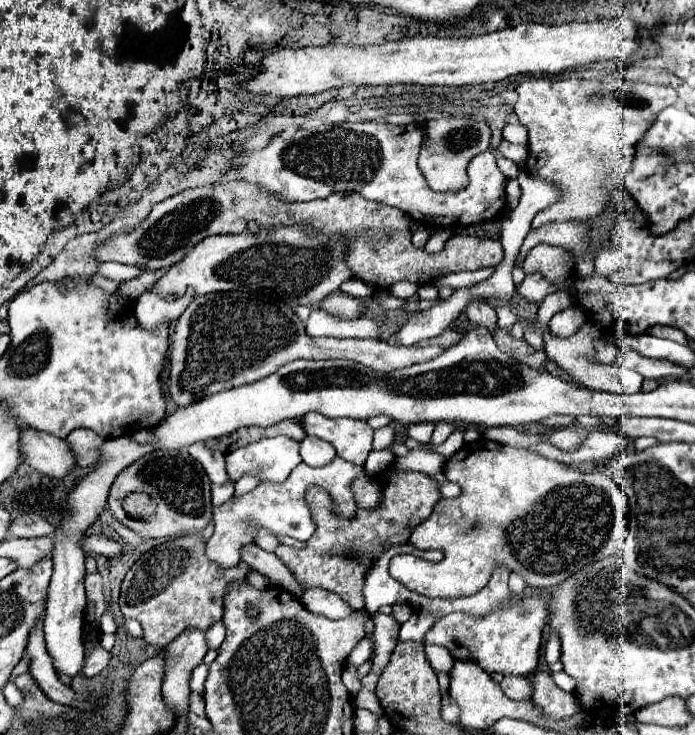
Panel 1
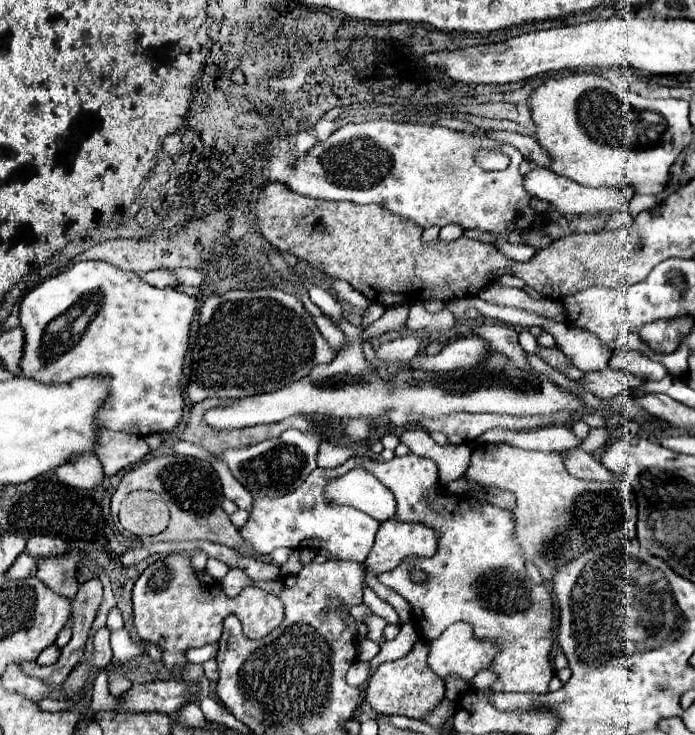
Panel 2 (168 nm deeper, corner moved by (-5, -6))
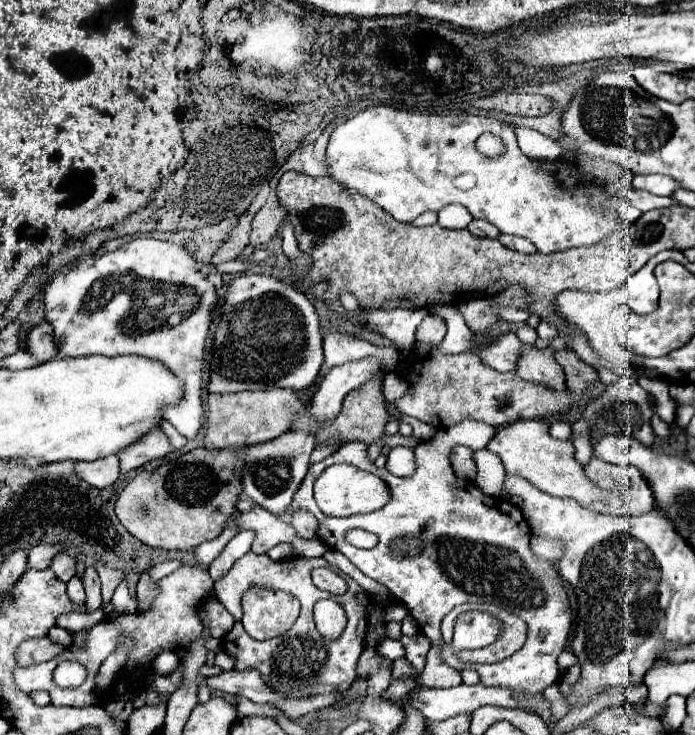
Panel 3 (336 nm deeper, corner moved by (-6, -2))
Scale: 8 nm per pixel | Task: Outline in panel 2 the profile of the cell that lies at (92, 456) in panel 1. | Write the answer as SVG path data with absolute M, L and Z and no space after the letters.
M113 430L97 432L95 456L101 460L105 476L113 476L125 466L143 460L147 452L149 452L149 446L145 444L143 438L135 434L113 432Z

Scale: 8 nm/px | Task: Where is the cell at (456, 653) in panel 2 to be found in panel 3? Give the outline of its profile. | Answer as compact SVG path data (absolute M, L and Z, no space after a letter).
M430 648L426 658L426 668L416 678L416 682L428 688L450 688L450 686L462 684L462 678L460 678L460 672L456 672L454 668L448 668L448 664L440 658L438 648Z

